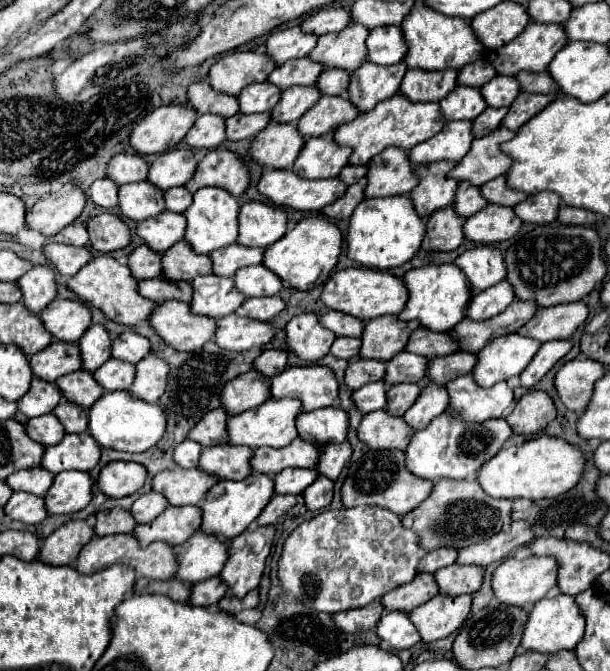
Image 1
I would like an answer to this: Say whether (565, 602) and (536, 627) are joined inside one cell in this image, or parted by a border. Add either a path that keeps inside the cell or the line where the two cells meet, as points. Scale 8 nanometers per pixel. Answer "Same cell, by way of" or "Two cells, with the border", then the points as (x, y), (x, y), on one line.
Same cell, by way of (554, 628)

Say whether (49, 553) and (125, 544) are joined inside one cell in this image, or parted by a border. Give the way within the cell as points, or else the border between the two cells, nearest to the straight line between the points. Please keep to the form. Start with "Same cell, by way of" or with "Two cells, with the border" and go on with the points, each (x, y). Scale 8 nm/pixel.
Two cells, with the border (75, 566), (75, 562), (78, 560), (80, 551), (84, 548), (84, 545), (87, 545), (95, 537), (95, 535)

